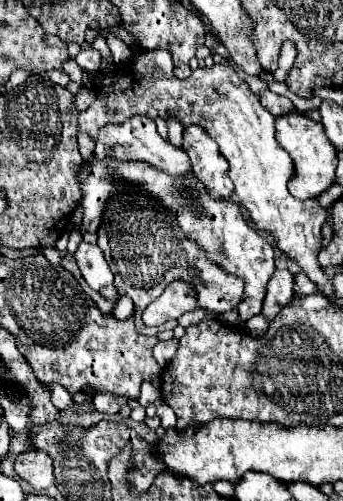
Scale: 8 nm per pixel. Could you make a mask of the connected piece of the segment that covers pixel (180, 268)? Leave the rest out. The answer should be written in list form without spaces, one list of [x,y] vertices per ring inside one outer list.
[[[116,195],[106,205],[102,215],[102,227],[98,227],[98,247],[114,273],[118,295],[128,295],[136,305],[134,323],[140,335],[158,335],[162,331],[162,327],[146,327],[142,323],[142,311],[156,297],[160,297],[174,279],[184,279],[194,285],[198,291],[198,305],[214,313],[226,313],[242,301],[242,279],[226,273],[216,263],[210,263],[206,253],[180,229],[176,215],[152,195]]]

